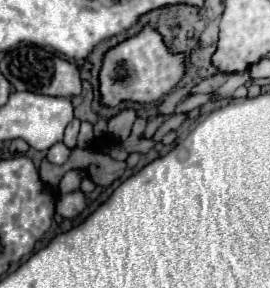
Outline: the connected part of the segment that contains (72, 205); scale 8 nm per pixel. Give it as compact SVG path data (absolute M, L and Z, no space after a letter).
M74 191L68 195L60 195L58 199L58 215L62 215L64 219L76 219L82 211L84 211L84 193L82 191Z

